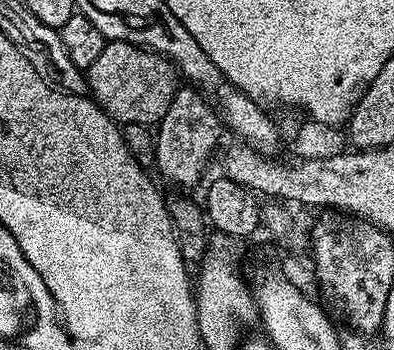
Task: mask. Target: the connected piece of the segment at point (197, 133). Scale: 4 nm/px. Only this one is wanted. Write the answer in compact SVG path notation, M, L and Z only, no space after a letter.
M189 85L178 86L175 97L167 109L161 122L156 124L155 138L157 140L157 161L155 171L158 171L173 189L193 187L201 179L217 142L221 139L223 124L216 107Z

